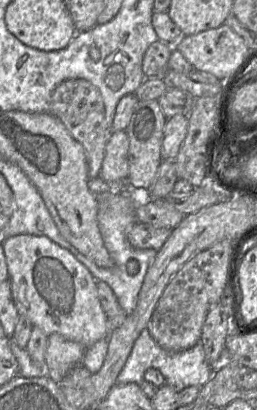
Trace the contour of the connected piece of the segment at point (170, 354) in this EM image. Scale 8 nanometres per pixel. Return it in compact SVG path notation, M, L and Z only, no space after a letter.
M146 328L135 341L130 355L117 377L117 384L137 383L140 385L145 381L144 374L149 368L158 369L165 377L166 384L178 392L189 386L202 387L214 374L214 370L207 363L204 348L200 341L187 350L168 351L157 344Z

